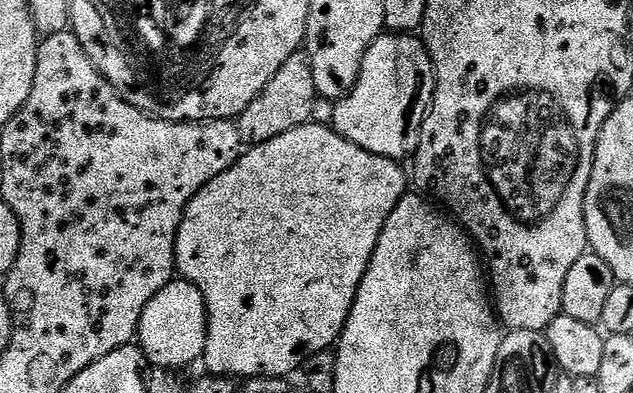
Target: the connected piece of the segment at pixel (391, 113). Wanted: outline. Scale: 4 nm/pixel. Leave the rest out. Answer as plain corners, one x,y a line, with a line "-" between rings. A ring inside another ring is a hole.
385,32
362,56
351,92
335,103
330,125
346,140
383,158
411,159
416,153
422,124
432,106
436,73
423,37
412,32

